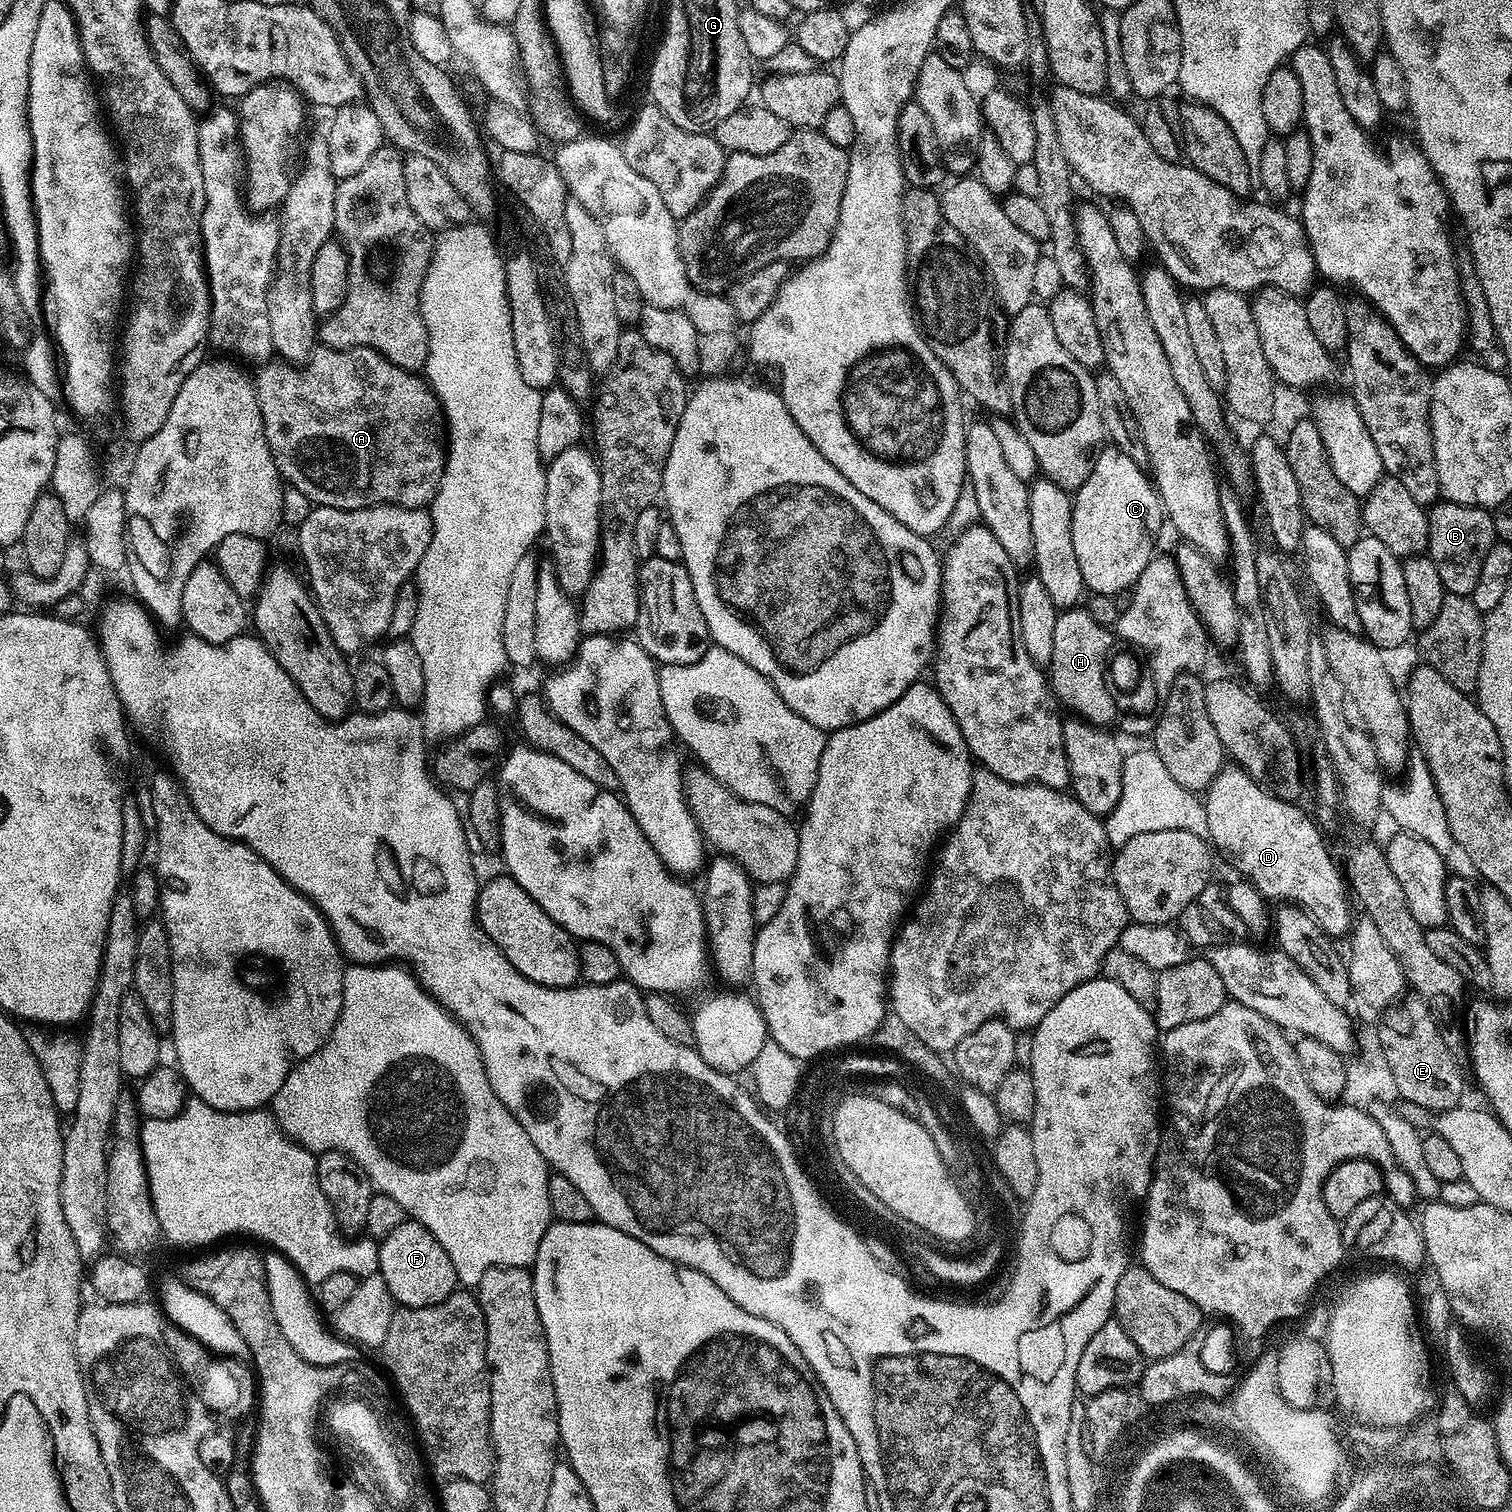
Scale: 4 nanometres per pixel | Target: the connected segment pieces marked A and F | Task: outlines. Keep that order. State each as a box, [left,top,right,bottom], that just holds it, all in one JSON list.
[[254,346,446,510],[379,1218,458,1308]]

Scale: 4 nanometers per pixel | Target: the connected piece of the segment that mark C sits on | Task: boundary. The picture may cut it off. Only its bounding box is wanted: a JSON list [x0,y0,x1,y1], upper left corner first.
[1072,446,1166,597]

